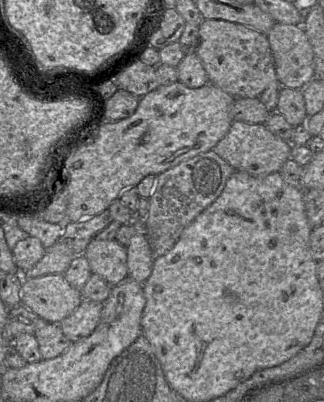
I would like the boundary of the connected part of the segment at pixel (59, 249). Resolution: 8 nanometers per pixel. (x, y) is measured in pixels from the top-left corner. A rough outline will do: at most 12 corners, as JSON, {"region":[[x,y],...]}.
{"region":[[55,242],[22,278],[64,274],[74,258],[71,248]]}

